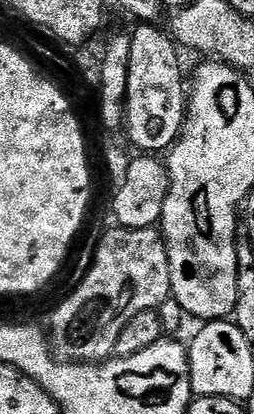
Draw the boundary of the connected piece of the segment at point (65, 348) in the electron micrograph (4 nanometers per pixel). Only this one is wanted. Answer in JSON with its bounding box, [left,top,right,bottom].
[48,226,172,363]

